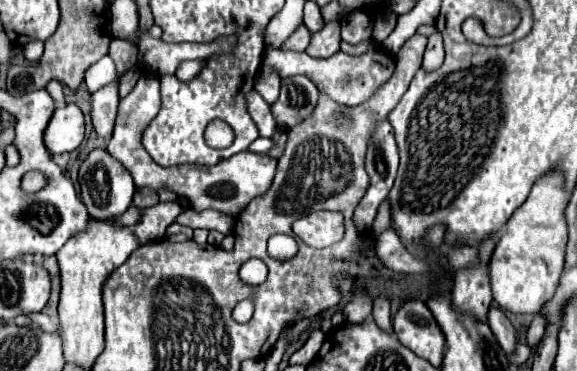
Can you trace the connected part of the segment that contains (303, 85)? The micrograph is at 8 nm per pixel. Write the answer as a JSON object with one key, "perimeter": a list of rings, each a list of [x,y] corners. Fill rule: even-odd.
{"perimeter":[[[304,75],[282,77],[280,97],[270,105],[272,117],[284,129],[296,125],[298,121],[310,117],[318,103],[318,89]]]}

